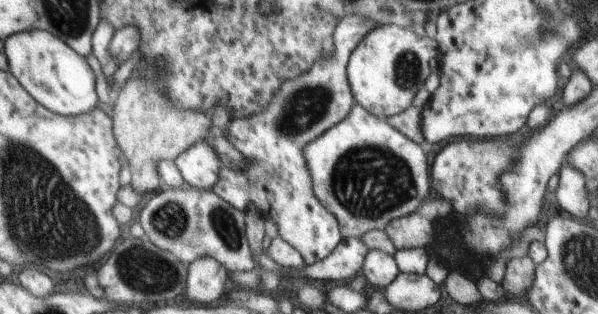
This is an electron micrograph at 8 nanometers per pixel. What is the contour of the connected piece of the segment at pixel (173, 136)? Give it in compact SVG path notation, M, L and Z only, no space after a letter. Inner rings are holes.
M128 79L113 107L114 134L123 149L131 171L131 187L143 197L144 193L163 188L157 165L162 160L174 161L191 145L204 140L211 125L211 117L192 110L176 109L161 91L161 84L144 79Z

